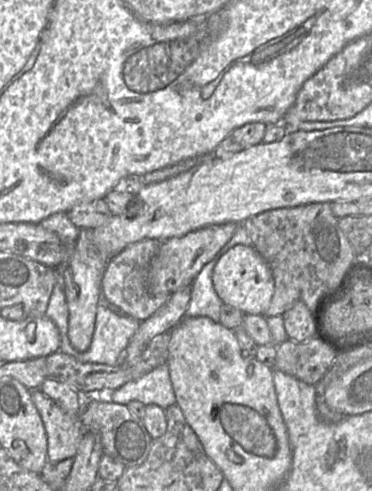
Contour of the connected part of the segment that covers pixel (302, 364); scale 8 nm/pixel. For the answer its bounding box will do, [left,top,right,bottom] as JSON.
[274,338,336,386]

